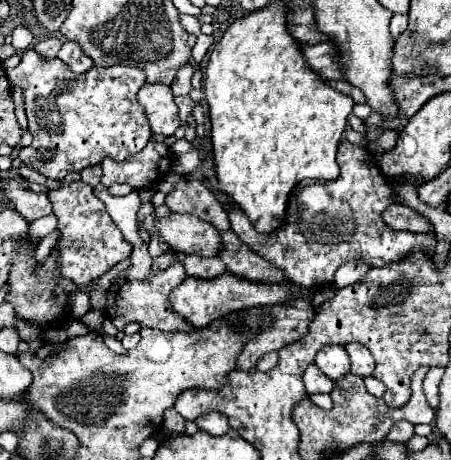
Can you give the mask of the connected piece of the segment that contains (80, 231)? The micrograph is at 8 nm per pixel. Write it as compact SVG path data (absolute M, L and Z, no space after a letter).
M71 183L69 187L59 187L55 191L49 191L51 203L55 203L55 215L59 219L57 229L63 233L57 247L61 253L61 275L71 279L75 285L83 287L91 295L91 307L93 309L105 309L105 291L101 289L89 289L91 283L115 267L117 263L125 261L131 255L131 243L123 239L123 233L119 227L111 221L111 217L105 211L105 205L95 197L93 189L83 183Z

